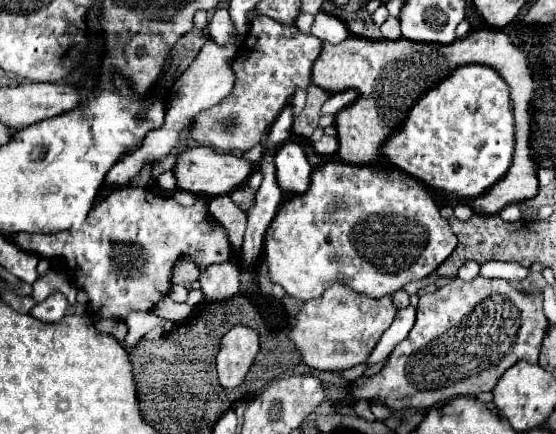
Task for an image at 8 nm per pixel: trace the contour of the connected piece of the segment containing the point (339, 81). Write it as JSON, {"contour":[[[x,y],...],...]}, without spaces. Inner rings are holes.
{"contour":[[[349,37],[339,45],[323,43],[323,51],[313,65],[311,81],[329,93],[341,93],[347,89],[359,93],[355,103],[343,107],[335,115],[339,157],[355,165],[377,165],[381,161],[381,145],[403,125],[413,103],[465,63],[469,61],[463,61],[463,57],[429,57],[423,49],[411,49],[409,39],[371,41]]]}

